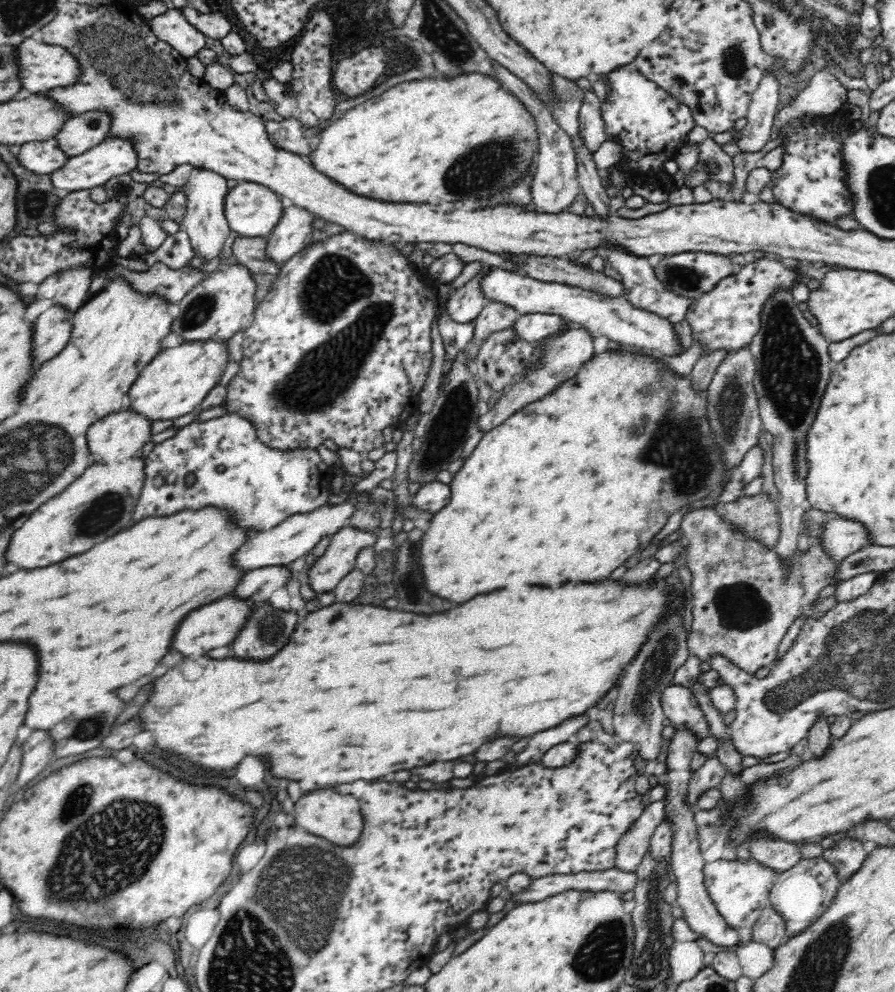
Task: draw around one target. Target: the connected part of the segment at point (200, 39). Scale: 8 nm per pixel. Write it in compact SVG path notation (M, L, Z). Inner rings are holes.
M178 8L168 10L148 21L154 36L185 57L195 57L204 48L204 36L185 21Z

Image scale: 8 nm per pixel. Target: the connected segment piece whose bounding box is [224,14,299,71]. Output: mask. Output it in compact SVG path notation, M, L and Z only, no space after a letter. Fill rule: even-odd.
M227 14L224 15L224 17L226 17L230 23L230 30L238 33L242 41L244 41L245 51L252 55L258 68L272 71L283 62L291 61L291 54L299 41L299 36L294 36L294 38L291 38L276 48L264 48L259 44L258 40L254 38L254 34L244 28L244 25L236 14L234 14L236 22L232 22Z

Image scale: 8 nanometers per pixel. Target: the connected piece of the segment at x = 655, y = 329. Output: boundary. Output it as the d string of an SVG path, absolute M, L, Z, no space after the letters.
M500 265L489 267L483 274L479 280L479 291L487 303L510 306L521 315L531 313L555 315L584 327L593 337L604 335L619 344L653 350L661 354L680 353L676 351L677 339L674 336L673 325L650 312L634 308L623 296L608 297L574 285L542 282L522 272L504 269Z

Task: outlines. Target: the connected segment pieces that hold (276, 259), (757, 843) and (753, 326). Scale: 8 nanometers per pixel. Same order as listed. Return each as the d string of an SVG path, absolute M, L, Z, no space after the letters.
M288 203L281 219L268 234L265 253L268 260L282 266L303 248L312 243L312 213Z
M754 836L750 841L751 858L776 874L790 870L803 860L801 848L785 840Z
M768 255L744 266L739 273L720 280L710 292L692 299L686 322L692 331L692 341L701 346L701 356L710 356L718 350L735 351L748 347L754 334L760 330L762 305L774 289L788 289L800 277L796 276L792 262Z

